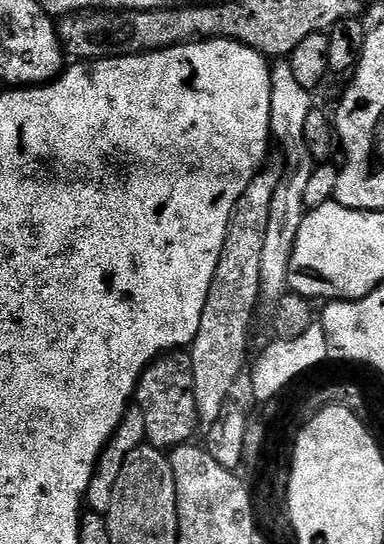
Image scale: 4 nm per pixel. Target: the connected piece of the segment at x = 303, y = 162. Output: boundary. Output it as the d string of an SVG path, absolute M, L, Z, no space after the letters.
M276 60L270 66L270 128L271 141L278 145L279 153L284 155L286 173L284 184L273 193L270 205L270 220L267 221L266 240L263 241L261 264L260 297L268 304L274 304L288 290L288 269L290 256L294 256L294 240L298 240L298 228L302 228L302 220L306 213L304 193L306 184L310 184L310 176L314 169L314 160L310 156L310 148L306 148L306 116L314 108L313 91L302 88L290 72L287 60Z

